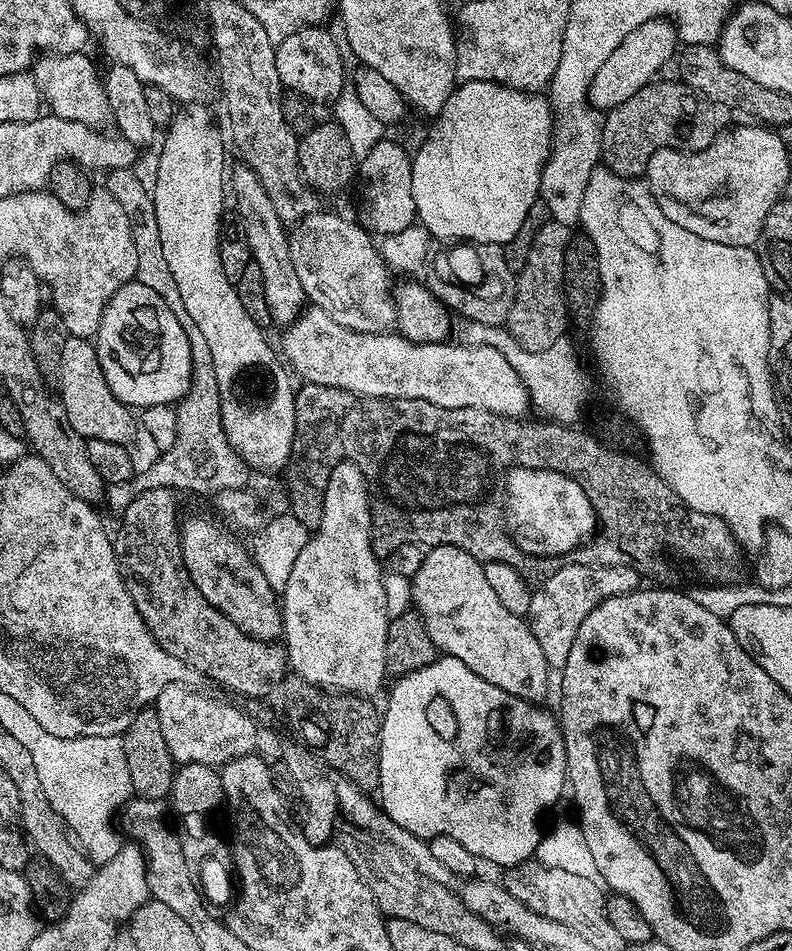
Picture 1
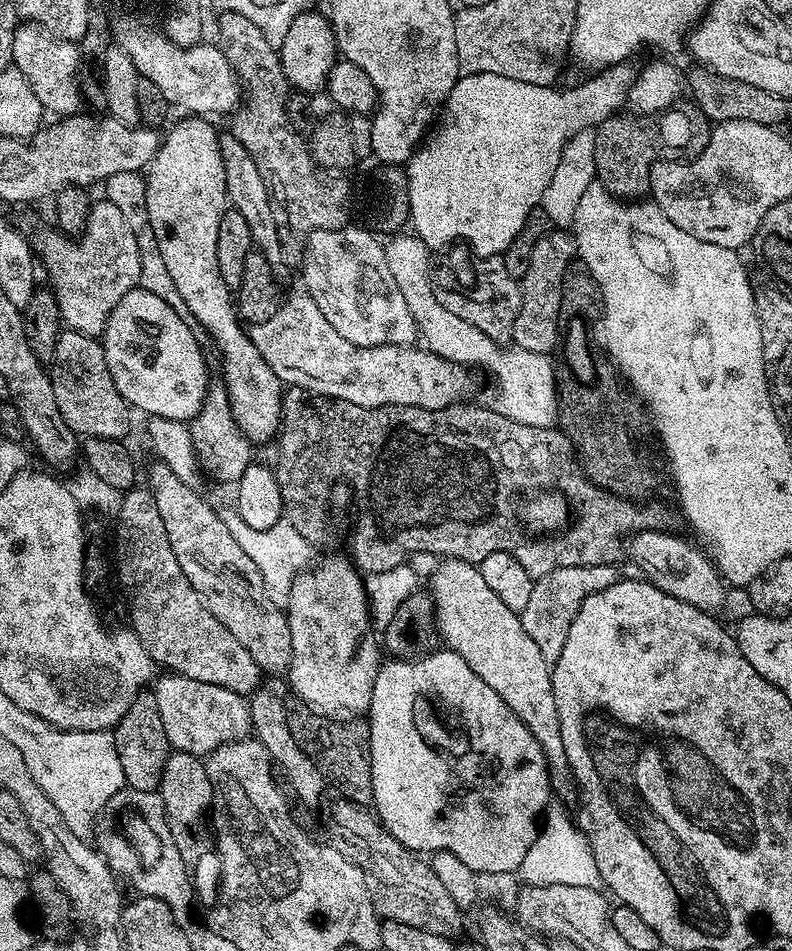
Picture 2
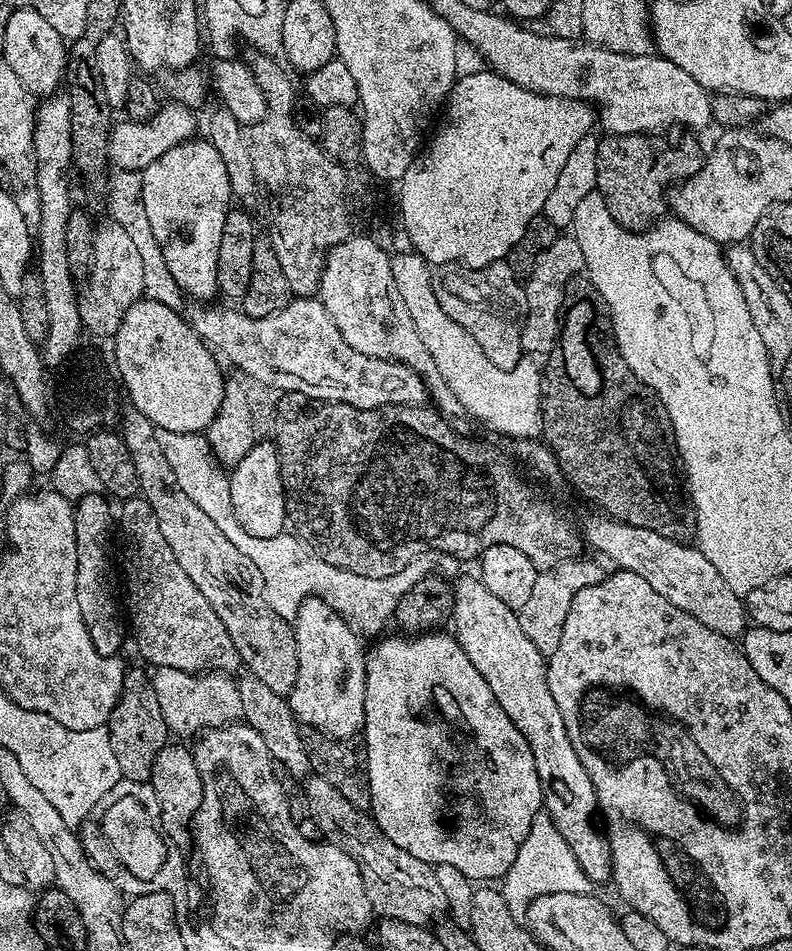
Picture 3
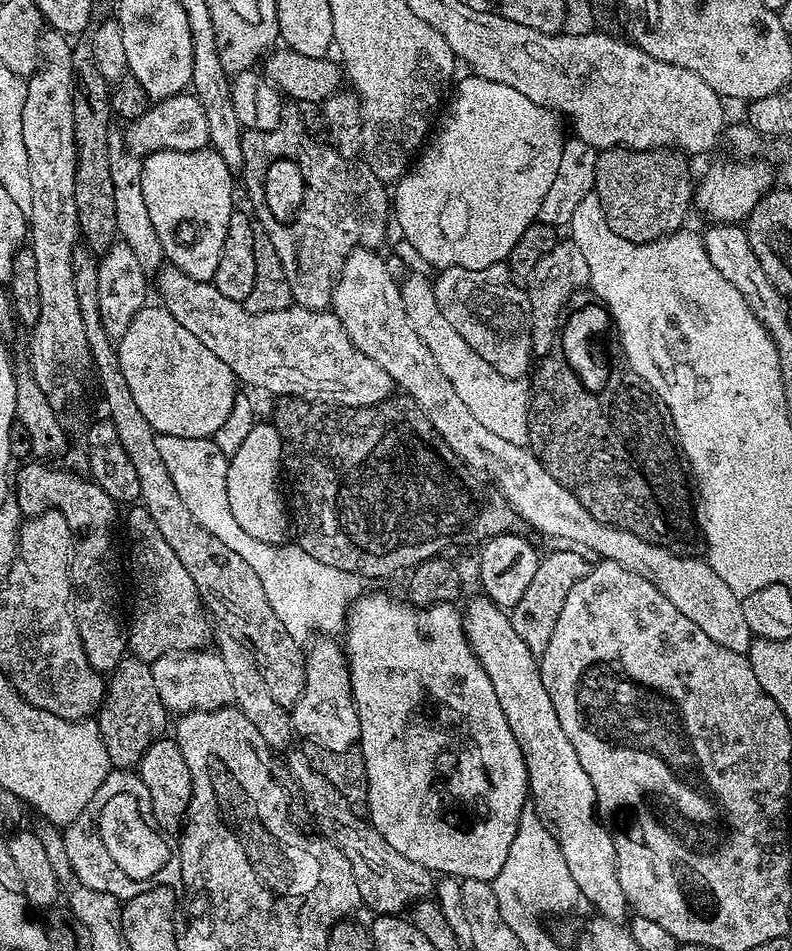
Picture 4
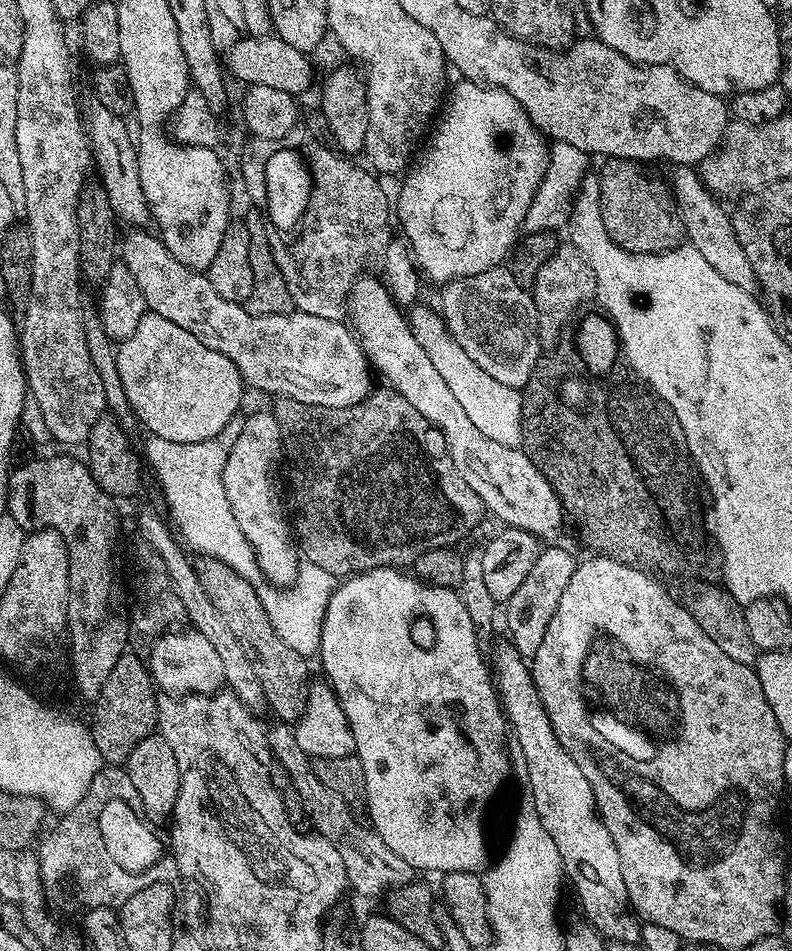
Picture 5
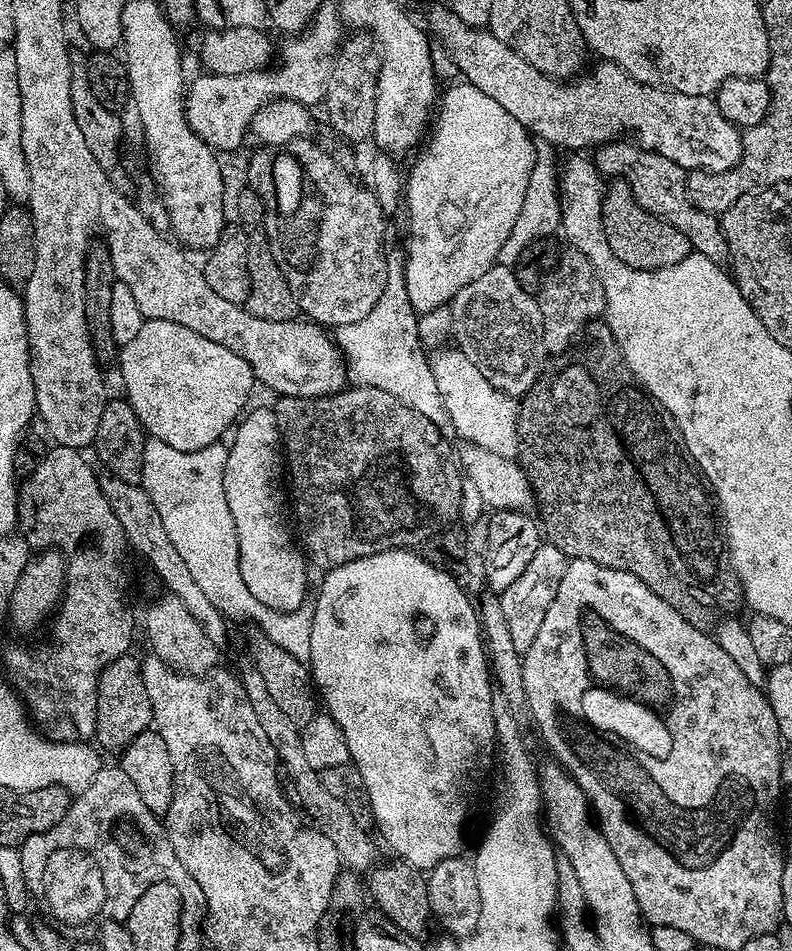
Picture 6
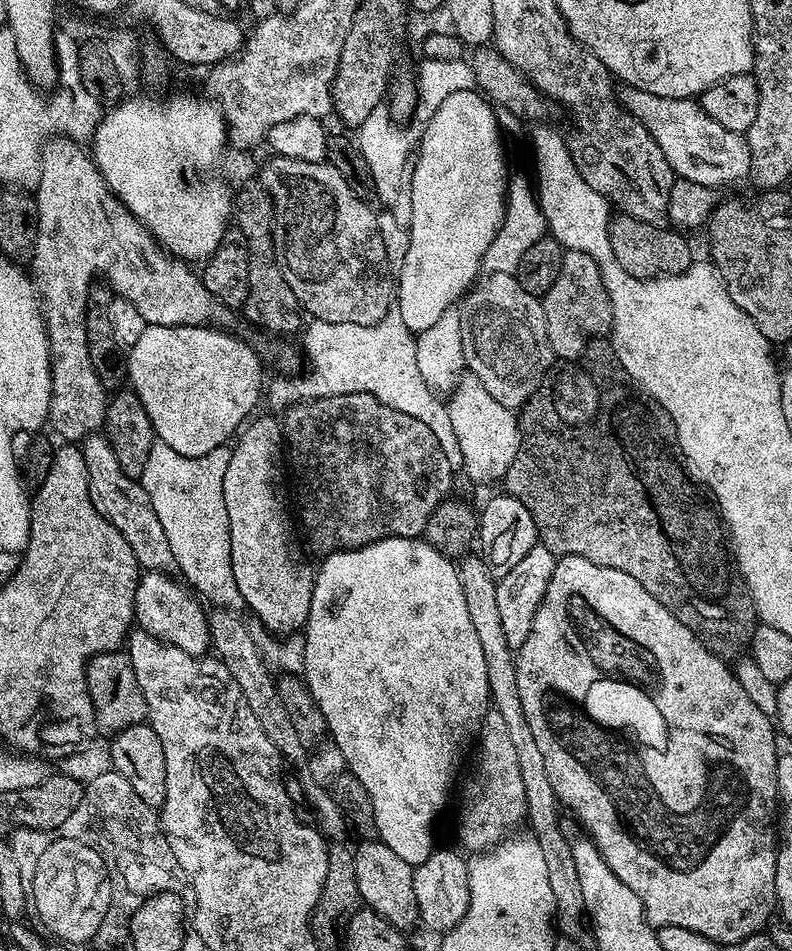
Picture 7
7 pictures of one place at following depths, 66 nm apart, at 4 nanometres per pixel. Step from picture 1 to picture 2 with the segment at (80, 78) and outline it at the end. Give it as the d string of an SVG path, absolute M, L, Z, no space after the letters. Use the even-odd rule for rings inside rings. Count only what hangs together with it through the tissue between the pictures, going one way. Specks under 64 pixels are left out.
M25 22L12 36L12 64L30 82L30 90L38 94L38 102L45 113L57 112L63 118L81 111L82 93L80 90L80 49L73 41L64 40L56 33L48 31L42 24Z

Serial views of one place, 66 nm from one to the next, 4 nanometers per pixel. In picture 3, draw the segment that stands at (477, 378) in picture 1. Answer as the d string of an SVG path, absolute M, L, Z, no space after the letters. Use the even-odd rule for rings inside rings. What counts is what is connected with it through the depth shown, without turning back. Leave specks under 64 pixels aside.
M294 298L285 308L278 310L278 314L266 318L250 318L243 310L236 309L235 312L232 306L223 312L214 305L212 302L195 305L196 309L190 315L192 329L225 361L228 359L234 367L241 368L250 379L268 388L277 388L277 393L297 392L311 400L328 400L331 404L349 404L355 408L389 408L392 404L420 406L429 399L428 385L410 366L397 360L358 354L358 350L342 338L338 326L334 326L330 314L326 314L324 303L318 298Z

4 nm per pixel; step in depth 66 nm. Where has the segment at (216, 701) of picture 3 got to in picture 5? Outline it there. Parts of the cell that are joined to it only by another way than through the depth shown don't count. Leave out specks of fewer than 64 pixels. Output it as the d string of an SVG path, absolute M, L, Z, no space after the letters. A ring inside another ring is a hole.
M195 630L188 632L165 631L163 636L157 636L150 645L152 653L146 656L148 671L152 673L152 683L161 693L169 696L190 696L193 694L211 694L225 687L222 661L218 659L213 644L206 639L206 634L198 634Z

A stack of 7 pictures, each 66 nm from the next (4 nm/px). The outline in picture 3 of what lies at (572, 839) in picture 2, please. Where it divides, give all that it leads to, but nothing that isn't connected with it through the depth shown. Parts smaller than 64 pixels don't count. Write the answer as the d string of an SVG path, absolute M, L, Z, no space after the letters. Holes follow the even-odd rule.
M545 815L533 818L527 825L528 837L520 844L508 873L504 876L502 891L508 901L508 908L513 914L520 914L531 904L536 896L545 896L551 892L588 892L590 882L582 874L582 866L574 858L570 846L558 834L554 822Z

